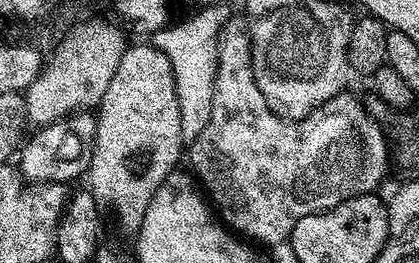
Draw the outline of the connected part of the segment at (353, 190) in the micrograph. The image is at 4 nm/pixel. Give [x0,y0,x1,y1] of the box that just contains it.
[186,16,388,247]

